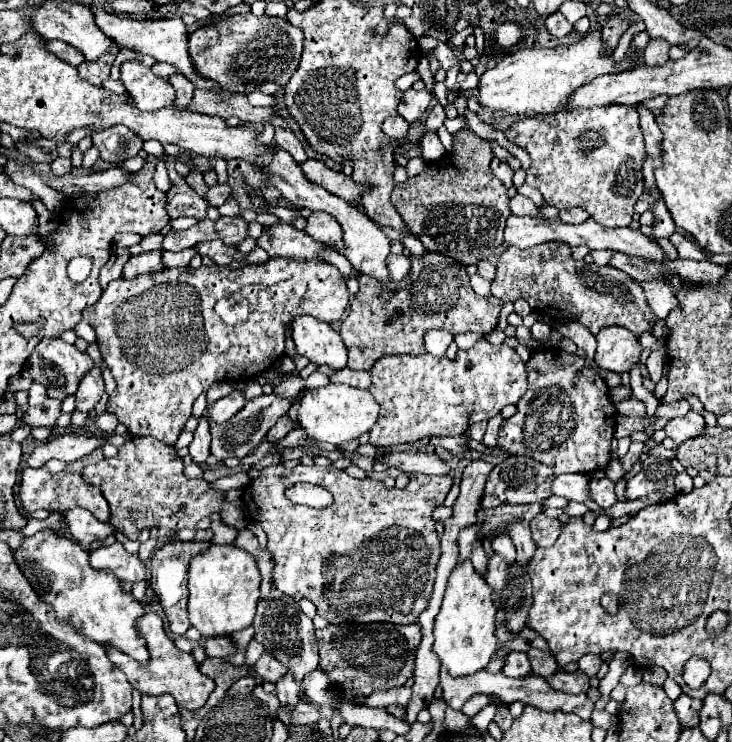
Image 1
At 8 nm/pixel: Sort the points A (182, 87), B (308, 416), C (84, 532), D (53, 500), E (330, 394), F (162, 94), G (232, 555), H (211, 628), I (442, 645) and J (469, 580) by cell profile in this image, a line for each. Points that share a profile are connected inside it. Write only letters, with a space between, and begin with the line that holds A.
A
B E
C
D
F
G H
I J

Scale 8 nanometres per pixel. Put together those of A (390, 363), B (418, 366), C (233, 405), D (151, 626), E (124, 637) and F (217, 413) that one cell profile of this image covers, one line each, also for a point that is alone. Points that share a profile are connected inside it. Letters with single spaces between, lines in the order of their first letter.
A B
C F
D
E

